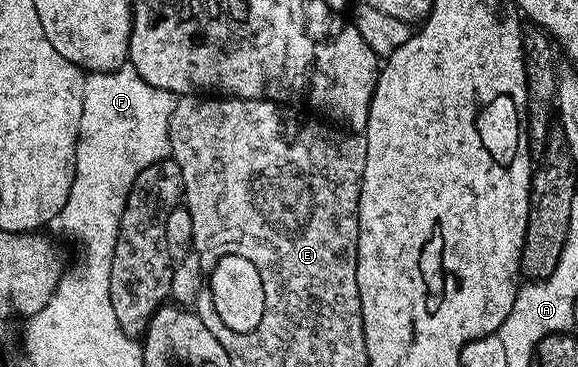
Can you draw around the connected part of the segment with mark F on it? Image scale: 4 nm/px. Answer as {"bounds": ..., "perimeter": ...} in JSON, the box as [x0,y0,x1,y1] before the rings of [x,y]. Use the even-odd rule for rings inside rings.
{"bounds":[58,65,175,279],"perimeter":[[[131,65],[119,67],[116,71],[93,71],[89,74],[85,81],[85,97],[82,102],[82,119],[80,132],[77,135],[77,163],[74,169],[73,184],[70,187],[66,205],[58,218],[59,224],[62,223],[63,229],[75,239],[80,245],[80,262],[73,267],[70,273],[72,279],[89,278],[90,273],[94,273],[95,278],[108,279],[111,274],[111,266],[114,261],[114,248],[117,244],[118,229],[120,228],[122,211],[126,205],[126,197],[130,193],[130,189],[134,185],[134,177],[138,177],[138,173],[142,173],[142,169],[146,169],[146,165],[154,165],[162,159],[171,156],[171,147],[169,145],[169,129],[170,117],[173,113],[173,105],[175,96],[169,91],[158,89],[154,85],[150,85],[139,75]]]}

